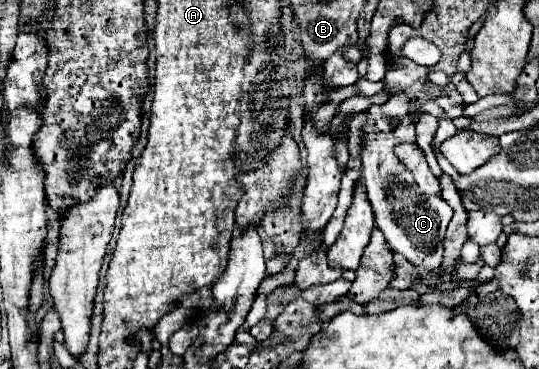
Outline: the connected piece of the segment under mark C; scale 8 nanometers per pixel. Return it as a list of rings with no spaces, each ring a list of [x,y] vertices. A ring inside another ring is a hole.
[[[427,102],[422,106],[418,114],[408,113],[394,130],[383,133],[376,126],[374,120],[368,118],[368,126],[366,126],[366,138],[364,138],[364,150],[362,150],[362,178],[364,178],[364,186],[368,192],[368,200],[374,208],[374,216],[376,216],[376,226],[384,232],[386,242],[390,244],[390,250],[402,254],[410,264],[414,266],[422,266],[426,270],[436,270],[442,262],[442,240],[446,234],[446,226],[452,218],[452,208],[442,200],[442,198],[422,198],[422,194],[418,192],[418,186],[414,186],[414,178],[410,174],[410,170],[406,170],[398,158],[394,156],[394,146],[400,142],[415,141],[415,125],[419,121],[420,115],[430,113],[436,118],[443,116],[443,109],[435,102]]]

